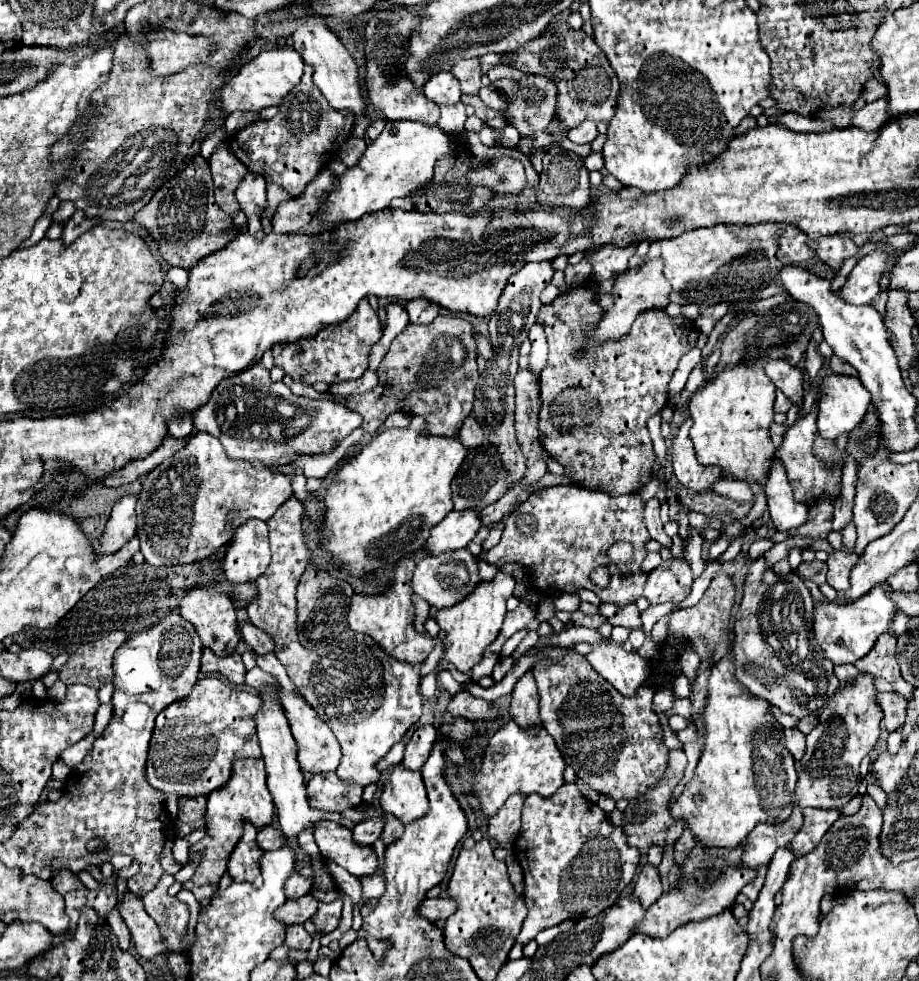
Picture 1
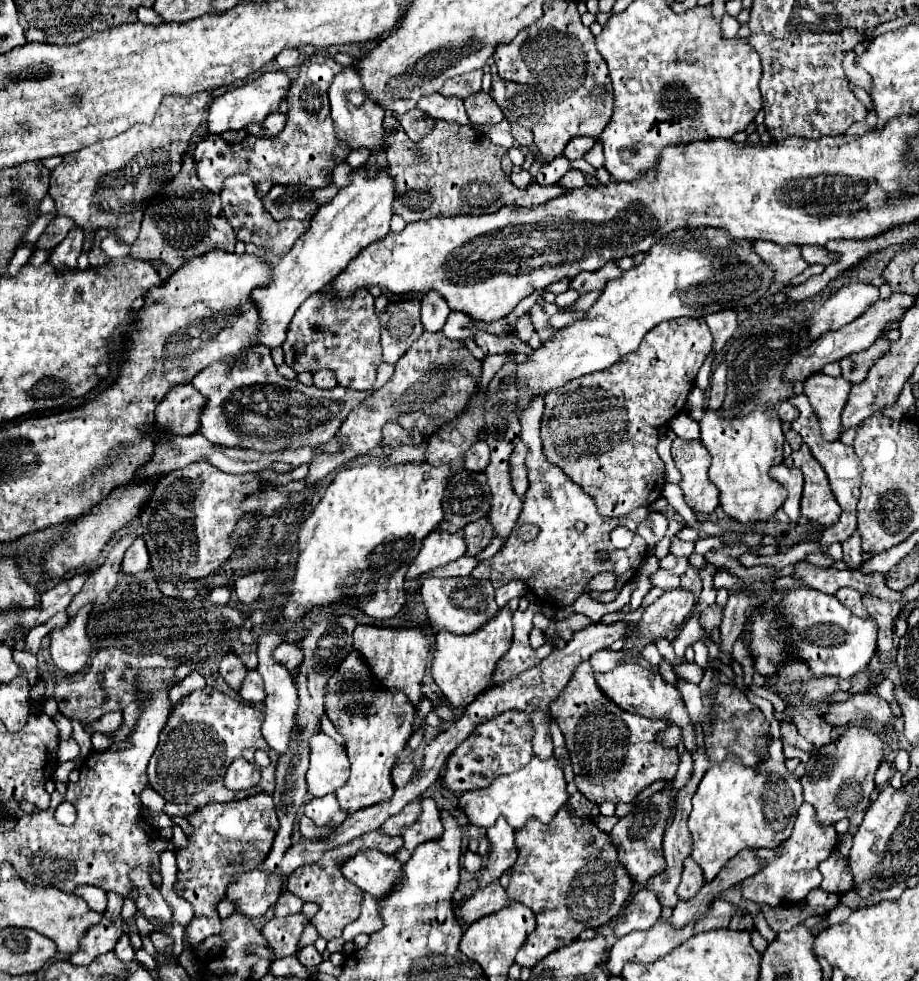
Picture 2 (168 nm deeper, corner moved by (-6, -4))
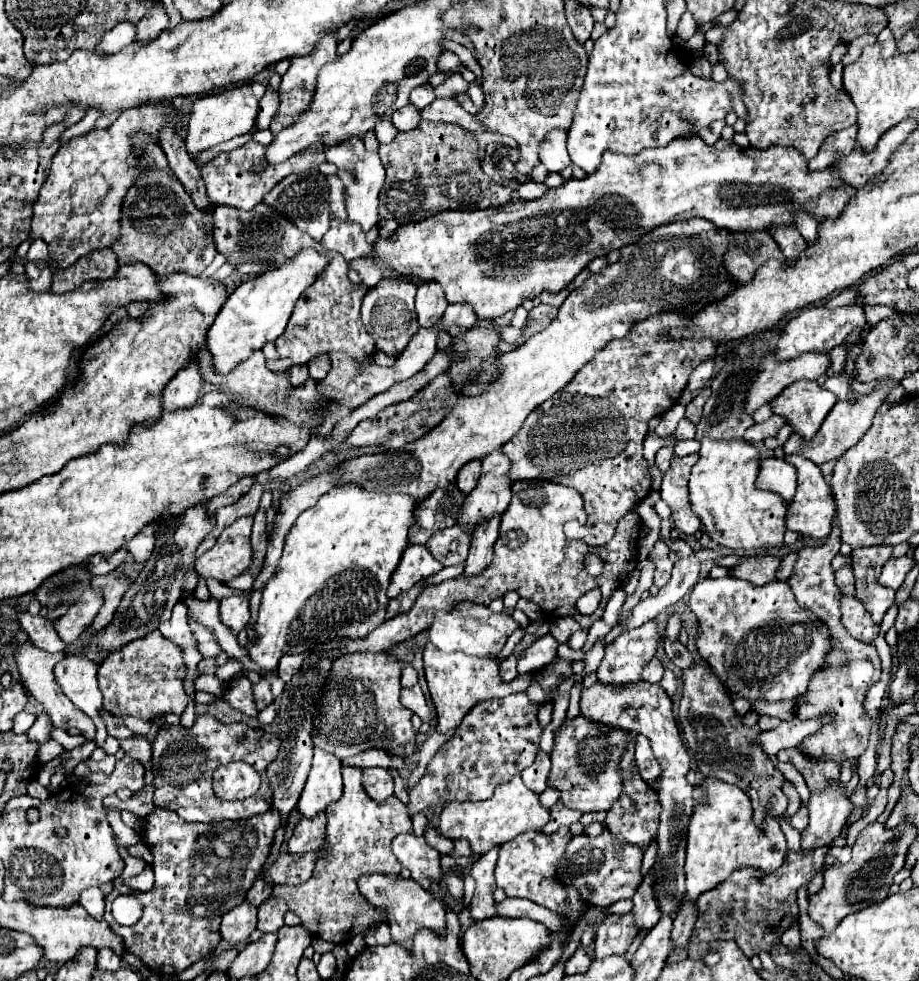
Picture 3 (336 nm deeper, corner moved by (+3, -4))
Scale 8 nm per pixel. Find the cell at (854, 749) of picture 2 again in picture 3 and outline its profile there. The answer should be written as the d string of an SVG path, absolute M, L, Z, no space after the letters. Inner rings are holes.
M841 783L829 785L821 793L811 793L809 825L801 833L801 849L831 847L833 839L841 835L849 813L851 801L843 795Z

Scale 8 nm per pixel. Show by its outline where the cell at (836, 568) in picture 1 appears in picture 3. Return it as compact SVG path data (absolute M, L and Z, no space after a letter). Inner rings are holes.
M841 597L841 611L843 611L843 627L851 633L851 637L863 641L863 643L873 643L873 639L879 633L879 627L873 623L871 613L863 607L863 603L855 597Z

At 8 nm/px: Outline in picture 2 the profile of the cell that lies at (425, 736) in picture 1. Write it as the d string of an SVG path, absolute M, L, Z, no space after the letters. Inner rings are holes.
M400 763L392 769L392 781L394 781L394 787L404 787L412 777L414 777L414 763Z

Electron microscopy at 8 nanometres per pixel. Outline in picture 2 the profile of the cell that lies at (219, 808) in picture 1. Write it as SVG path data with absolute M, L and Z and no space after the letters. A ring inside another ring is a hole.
M258 793L232 803L212 803L198 809L188 817L194 825L194 835L188 837L188 845L176 849L178 879L174 891L194 907L194 919L188 927L188 943L194 947L210 935L220 933L220 917L216 905L226 893L228 883L234 881L240 863L258 865L270 851L278 817L268 793Z

